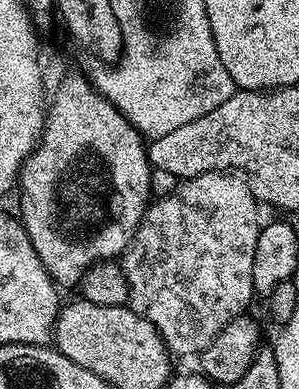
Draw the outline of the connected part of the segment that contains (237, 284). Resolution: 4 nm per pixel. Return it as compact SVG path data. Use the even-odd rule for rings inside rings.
M232 172L205 173L184 178L170 197L154 200L145 210L131 243L119 258L129 284L128 306L145 317L165 341L170 354L201 355L221 328L242 316L255 301L251 266L255 263L255 239L262 222L257 221L259 202L249 186Z

